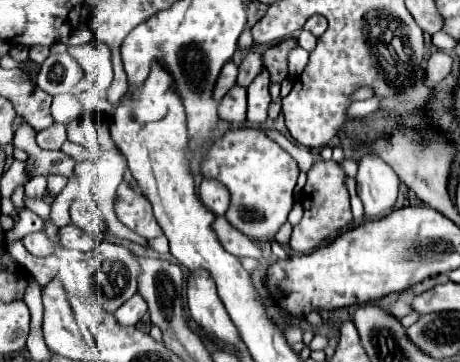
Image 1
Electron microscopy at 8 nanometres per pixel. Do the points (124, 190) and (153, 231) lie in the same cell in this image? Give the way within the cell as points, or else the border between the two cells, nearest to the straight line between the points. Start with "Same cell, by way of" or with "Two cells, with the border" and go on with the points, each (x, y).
Same cell, by way of (137, 203)

